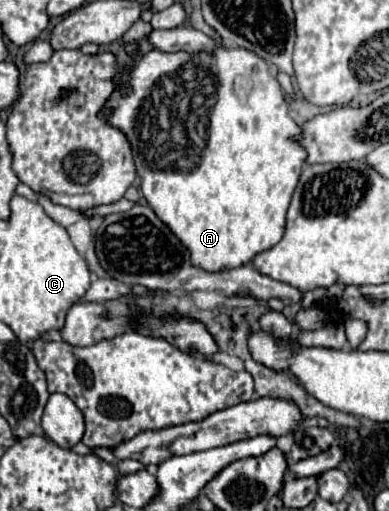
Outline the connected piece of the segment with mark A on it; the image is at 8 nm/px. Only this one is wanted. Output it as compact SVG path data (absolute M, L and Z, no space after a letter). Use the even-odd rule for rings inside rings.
M218 48L214 54L186 54L186 52L160 52L152 50L142 54L140 58L134 60L132 72L128 76L122 76L124 82L132 84L132 94L122 96L122 92L114 92L108 106L114 108L114 114L110 116L110 124L120 128L132 146L134 152L134 162L138 168L138 176L142 180L142 194L148 200L150 208L156 212L156 216L168 224L168 228L174 232L174 236L188 248L192 266L202 268L206 272L222 272L222 270L232 270L240 268L252 262L252 256L272 248L272 244L278 244L284 236L284 224L286 224L286 210L292 198L292 192L296 188L296 180L300 178L300 170L306 158L306 152L292 142L292 136L300 132L298 124L288 116L288 104L284 100L284 92L280 84L276 82L274 76L268 74L266 62L256 56L254 52L242 50L242 48Z

